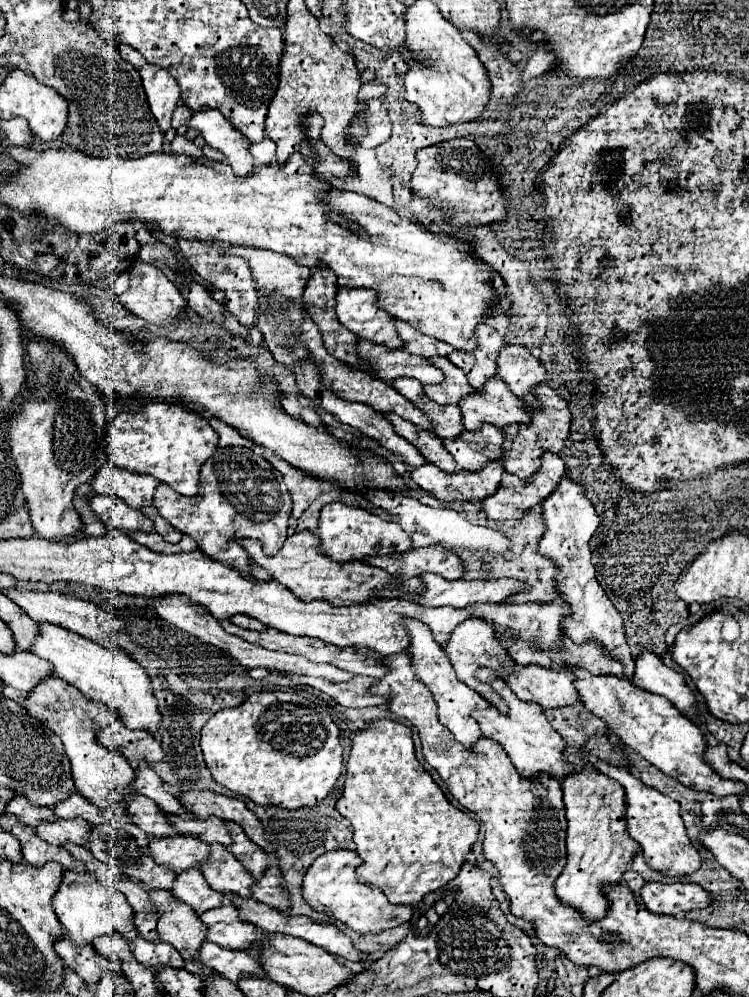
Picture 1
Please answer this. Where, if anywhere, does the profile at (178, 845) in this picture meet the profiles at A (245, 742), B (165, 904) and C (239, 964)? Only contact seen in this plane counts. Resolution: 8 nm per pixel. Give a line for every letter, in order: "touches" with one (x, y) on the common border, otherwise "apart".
A: apart
B: apart
C: apart

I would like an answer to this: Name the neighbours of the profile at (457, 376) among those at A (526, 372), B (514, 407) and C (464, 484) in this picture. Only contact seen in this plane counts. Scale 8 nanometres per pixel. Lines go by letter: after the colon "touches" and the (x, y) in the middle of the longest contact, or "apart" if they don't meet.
A: apart
B: touches (465, 396)
C: apart

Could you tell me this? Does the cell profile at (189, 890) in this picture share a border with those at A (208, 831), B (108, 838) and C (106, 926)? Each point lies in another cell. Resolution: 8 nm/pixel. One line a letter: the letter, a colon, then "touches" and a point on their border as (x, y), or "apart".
A: apart
B: touches (172, 882)
C: apart

